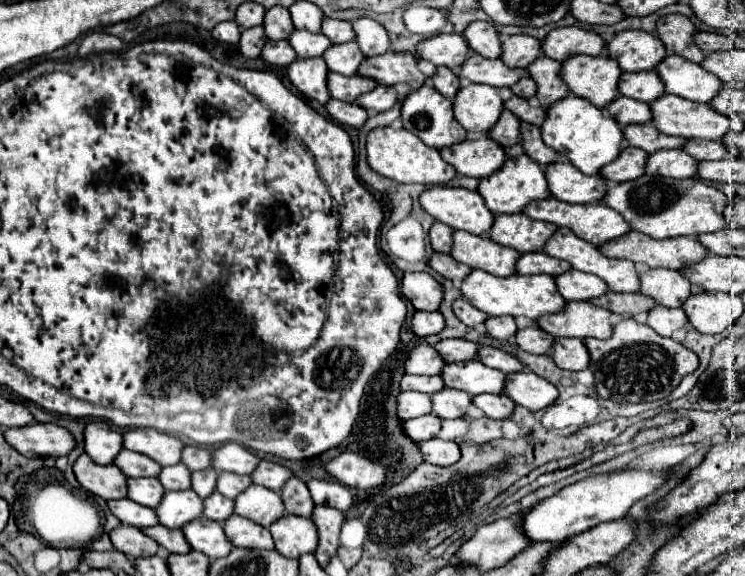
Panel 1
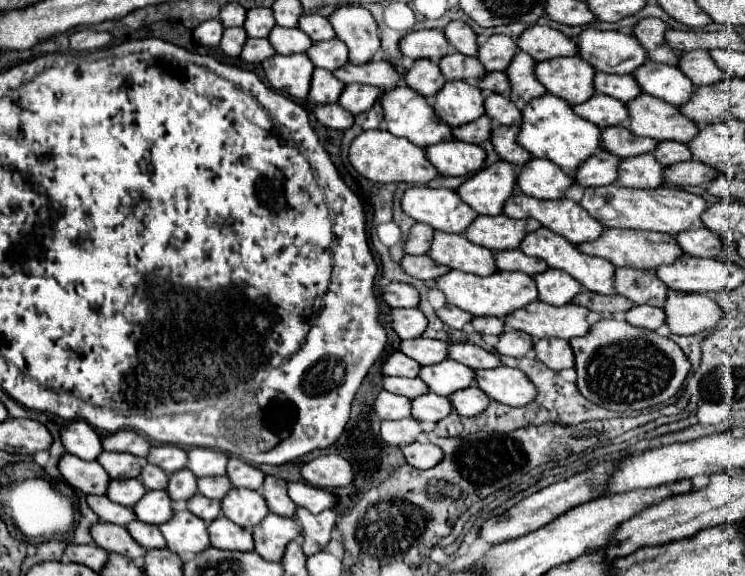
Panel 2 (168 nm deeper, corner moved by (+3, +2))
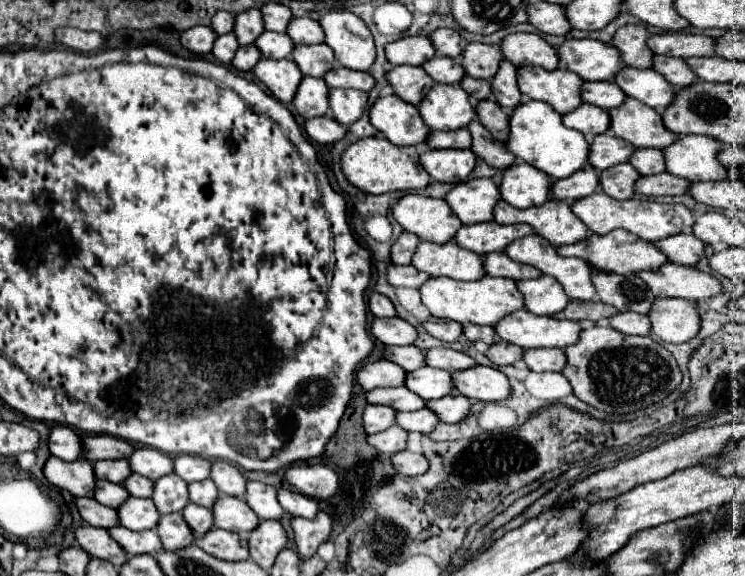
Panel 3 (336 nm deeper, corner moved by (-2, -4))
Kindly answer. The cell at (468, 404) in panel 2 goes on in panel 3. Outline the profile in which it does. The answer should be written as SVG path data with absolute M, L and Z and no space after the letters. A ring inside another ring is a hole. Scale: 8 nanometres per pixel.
M451 393L451 395L445 395L441 399L425 401L425 407L431 409L439 417L439 421L457 423L457 421L467 417L471 403L469 403L467 397L463 397L459 393Z

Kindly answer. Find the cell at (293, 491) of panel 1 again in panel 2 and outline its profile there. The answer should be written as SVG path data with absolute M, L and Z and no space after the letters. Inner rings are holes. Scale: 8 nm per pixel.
M268 475L262 485L262 495L270 505L270 511L274 511L276 515L282 515L282 517L296 515L296 511L284 511L284 509L294 509L294 501L288 497L288 483L284 479Z

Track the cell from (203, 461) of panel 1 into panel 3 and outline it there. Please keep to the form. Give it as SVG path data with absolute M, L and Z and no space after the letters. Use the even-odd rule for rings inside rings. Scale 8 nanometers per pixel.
M135 449L127 461L129 461L129 467L133 473L139 473L151 481L155 481L167 473L173 473L171 471L171 457L163 455L161 451Z

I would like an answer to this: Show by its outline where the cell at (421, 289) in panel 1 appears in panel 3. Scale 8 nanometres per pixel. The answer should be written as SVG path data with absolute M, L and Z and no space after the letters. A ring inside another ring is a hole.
M381 293L369 295L369 309L375 317L393 317L395 315L395 305Z

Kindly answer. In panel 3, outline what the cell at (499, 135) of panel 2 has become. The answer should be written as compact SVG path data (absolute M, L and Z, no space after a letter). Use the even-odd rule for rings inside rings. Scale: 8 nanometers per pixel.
M473 119L469 125L467 125L469 133L471 133L471 139L473 139L473 145L471 145L471 151L483 159L489 167L495 167L495 169L505 169L507 165L511 167L515 163L515 157L509 153L509 151L503 151L503 143L491 139L491 133L485 131L485 127Z

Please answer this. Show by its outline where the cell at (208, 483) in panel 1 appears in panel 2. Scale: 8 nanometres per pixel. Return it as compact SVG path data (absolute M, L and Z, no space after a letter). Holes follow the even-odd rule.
M180 469L178 473L170 475L170 485L168 485L168 493L174 501L188 501L190 497L196 495L198 491L198 479L194 477L194 473L190 473L190 469Z

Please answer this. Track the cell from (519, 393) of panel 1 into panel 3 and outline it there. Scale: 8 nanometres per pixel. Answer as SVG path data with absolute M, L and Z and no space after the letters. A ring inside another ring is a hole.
M475 365L465 371L455 371L455 375L451 375L451 381L457 393L487 403L505 399L511 389L507 377L501 371L483 365Z

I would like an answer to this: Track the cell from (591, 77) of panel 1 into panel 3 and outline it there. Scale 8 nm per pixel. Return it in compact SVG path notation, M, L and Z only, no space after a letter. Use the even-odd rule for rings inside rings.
M519 67L517 85L529 99L549 103L557 113L565 115L581 105L579 87L583 81L569 71L547 71L543 67Z

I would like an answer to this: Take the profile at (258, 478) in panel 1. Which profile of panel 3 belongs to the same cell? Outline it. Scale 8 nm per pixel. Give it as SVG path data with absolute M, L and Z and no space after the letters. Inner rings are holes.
M213 461L211 475L209 477L217 485L219 493L225 493L225 495L233 495L233 497L241 497L243 499L243 487L245 487L247 479L231 463Z

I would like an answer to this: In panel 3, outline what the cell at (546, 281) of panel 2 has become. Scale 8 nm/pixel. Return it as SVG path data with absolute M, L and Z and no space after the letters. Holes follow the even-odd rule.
M545 275L531 281L519 281L517 289L523 295L523 309L533 315L553 315L563 311L563 307L569 303L559 283Z

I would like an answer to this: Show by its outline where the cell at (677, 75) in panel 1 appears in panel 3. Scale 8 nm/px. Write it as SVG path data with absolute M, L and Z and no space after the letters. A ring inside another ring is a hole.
M623 67L615 75L613 81L621 87L621 91L627 97L633 97L633 99L649 105L657 113L663 111L663 107L667 107L667 103L671 103L671 95L673 95L671 85L661 75L655 75L655 71L651 71L651 69Z

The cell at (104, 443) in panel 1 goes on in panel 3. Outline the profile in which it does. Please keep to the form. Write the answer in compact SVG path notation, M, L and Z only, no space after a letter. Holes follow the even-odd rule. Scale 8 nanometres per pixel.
M55 425L49 429L49 453L63 461L79 459L79 433L71 427Z

